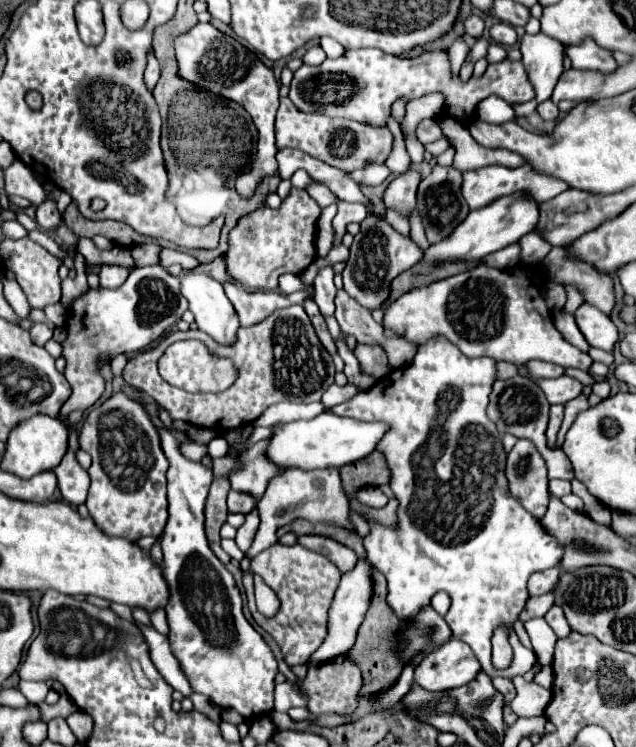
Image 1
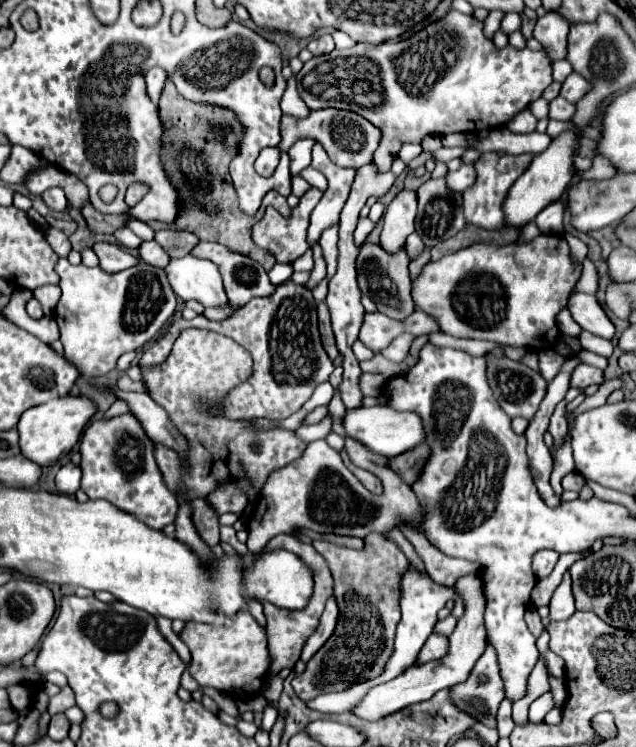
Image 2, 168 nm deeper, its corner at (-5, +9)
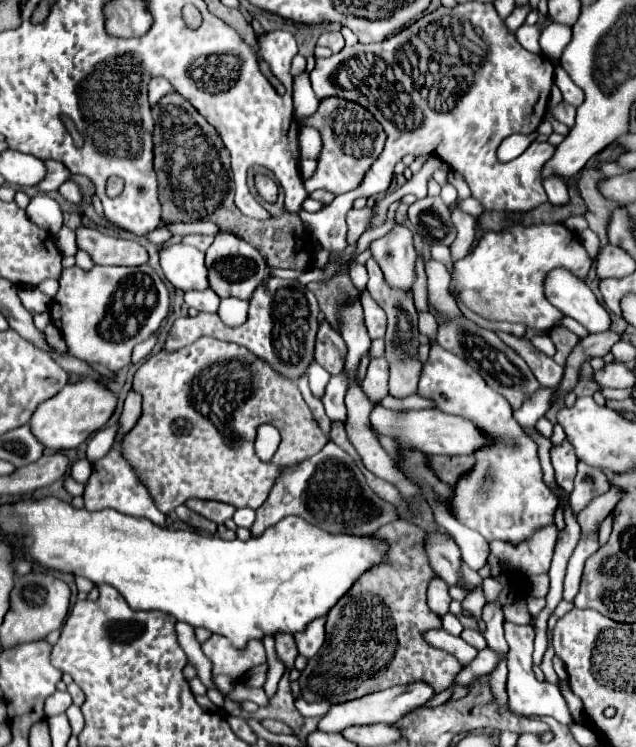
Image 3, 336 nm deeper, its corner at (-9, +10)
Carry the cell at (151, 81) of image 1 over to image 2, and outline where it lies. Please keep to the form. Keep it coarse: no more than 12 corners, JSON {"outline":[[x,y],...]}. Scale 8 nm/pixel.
{"outline":[[161,67],[145,73],[147,93],[159,101],[167,73]]}

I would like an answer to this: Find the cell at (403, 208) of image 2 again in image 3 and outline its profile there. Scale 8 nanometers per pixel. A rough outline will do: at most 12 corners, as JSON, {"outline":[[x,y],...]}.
{"outline":[[405,226],[369,244],[387,286],[413,292],[413,234]]}

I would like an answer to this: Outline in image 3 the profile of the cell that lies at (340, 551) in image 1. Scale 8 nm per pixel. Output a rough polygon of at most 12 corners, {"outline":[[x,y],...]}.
{"outline":[[381,526],[389,562],[329,610],[301,672],[307,702],[427,682],[461,664],[425,642],[437,576],[425,532]]}

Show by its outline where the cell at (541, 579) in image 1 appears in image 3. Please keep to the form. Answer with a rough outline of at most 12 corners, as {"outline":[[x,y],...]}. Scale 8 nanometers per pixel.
{"outline":[[557,528],[535,530],[527,542],[491,542],[507,570],[549,572]]}

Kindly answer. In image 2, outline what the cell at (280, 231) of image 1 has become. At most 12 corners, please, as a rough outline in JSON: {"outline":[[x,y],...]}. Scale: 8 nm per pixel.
{"outline":[[321,191],[301,195],[289,217],[267,207],[251,229],[253,243],[277,263],[293,263]]}

